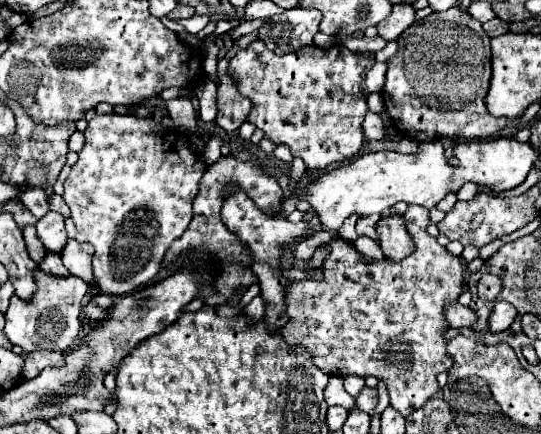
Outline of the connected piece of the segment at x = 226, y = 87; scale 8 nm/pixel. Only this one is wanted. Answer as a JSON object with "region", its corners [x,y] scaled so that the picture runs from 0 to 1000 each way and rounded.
{"region":[[[471,71],[431,97],[427,113],[401,147],[407,200],[403,200],[403,270],[399,270],[399,283],[418,306],[440,302],[440,293],[455,279],[455,270],[458,270],[458,260],[466,251],[466,233],[458,224],[444,219],[440,205],[433,205],[433,187],[425,182],[425,173],[420,173],[423,141],[442,115],[455,111],[468,97],[475,78],[477,71]]]}

